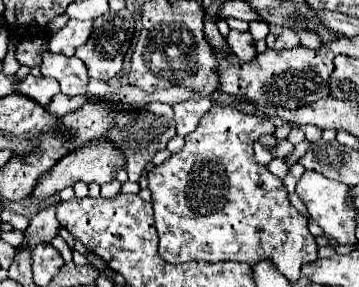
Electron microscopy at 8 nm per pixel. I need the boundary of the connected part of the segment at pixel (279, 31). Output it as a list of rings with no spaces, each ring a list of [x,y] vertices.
[[[270,24],[270,32],[266,36],[266,44],[272,50],[282,50],[282,48],[296,48],[296,46],[300,46],[300,40],[298,40],[294,30],[290,30],[286,26]]]

